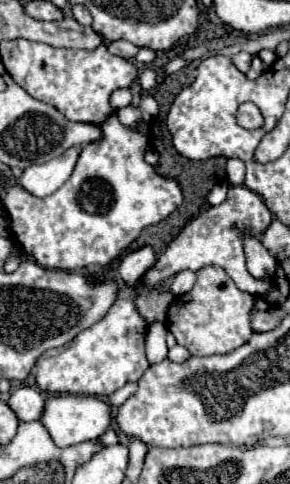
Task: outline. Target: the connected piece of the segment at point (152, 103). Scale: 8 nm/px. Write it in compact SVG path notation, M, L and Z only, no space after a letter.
M144 95L140 99L138 107L140 107L140 113L142 113L144 121L152 121L158 115L158 103L156 103L156 99L152 95Z

